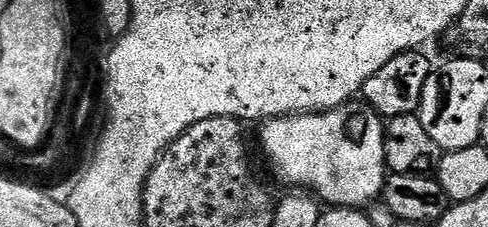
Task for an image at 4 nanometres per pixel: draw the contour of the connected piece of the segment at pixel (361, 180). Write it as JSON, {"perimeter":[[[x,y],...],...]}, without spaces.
{"perimeter":[[[348,103],[337,107],[336,109],[330,109],[324,113],[305,113],[302,115],[296,115],[293,117],[273,117],[262,122],[261,128],[263,129],[259,133],[259,141],[263,144],[263,153],[271,160],[271,169],[284,181],[285,184],[291,185],[287,187],[298,187],[300,190],[310,190],[312,194],[320,202],[326,203],[331,207],[342,207],[345,209],[359,209],[360,207],[367,207],[370,201],[379,201],[381,194],[386,186],[387,178],[389,176],[389,170],[387,168],[387,160],[385,159],[385,135],[387,134],[385,128],[384,118],[380,117],[370,105],[366,103]]]}

